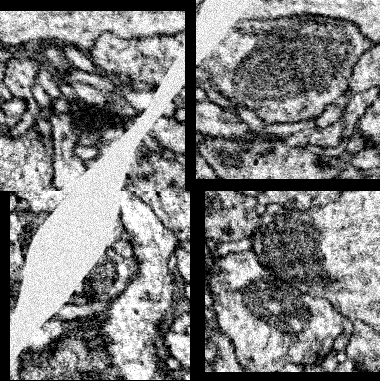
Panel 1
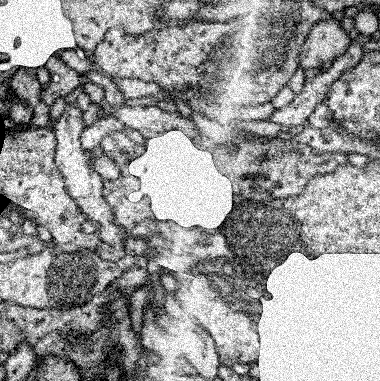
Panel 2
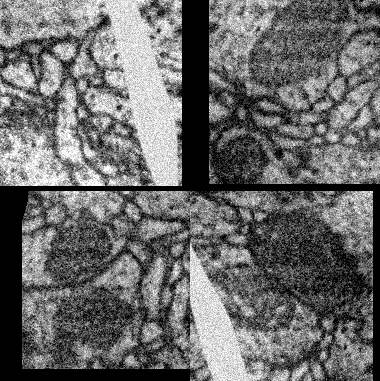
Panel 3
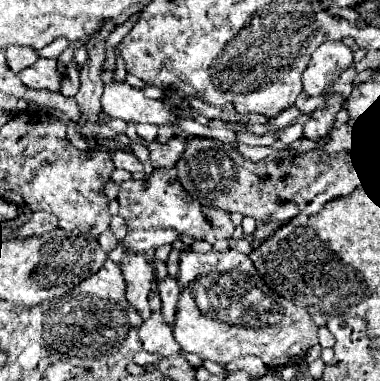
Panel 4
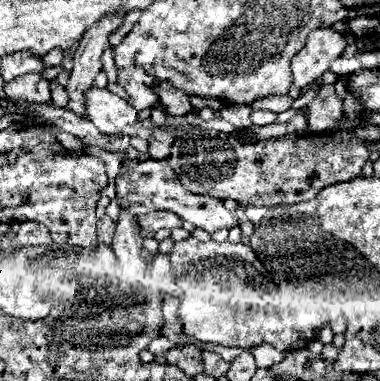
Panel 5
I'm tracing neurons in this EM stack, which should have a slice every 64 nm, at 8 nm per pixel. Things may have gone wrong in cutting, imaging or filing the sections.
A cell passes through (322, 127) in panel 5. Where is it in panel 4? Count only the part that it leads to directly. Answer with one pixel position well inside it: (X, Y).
(318, 127)

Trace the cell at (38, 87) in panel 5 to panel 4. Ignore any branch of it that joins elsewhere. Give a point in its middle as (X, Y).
(43, 74)

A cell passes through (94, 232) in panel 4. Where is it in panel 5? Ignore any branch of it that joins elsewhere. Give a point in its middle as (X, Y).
(24, 172)

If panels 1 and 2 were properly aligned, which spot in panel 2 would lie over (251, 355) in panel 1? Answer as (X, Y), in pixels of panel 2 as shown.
(229, 346)

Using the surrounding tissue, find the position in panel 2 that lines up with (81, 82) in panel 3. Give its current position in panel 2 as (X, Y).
(88, 89)

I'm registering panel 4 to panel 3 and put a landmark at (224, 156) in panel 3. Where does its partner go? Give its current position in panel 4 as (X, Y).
(192, 165)

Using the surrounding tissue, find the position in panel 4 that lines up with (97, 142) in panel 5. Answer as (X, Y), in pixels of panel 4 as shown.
(108, 130)

